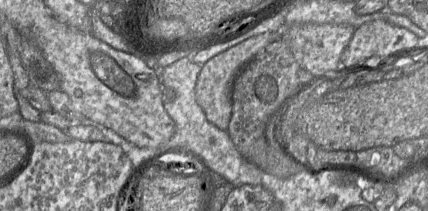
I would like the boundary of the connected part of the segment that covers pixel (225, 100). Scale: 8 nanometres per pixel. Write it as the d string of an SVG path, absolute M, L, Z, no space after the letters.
M267 32L251 37L208 60L201 68L195 85L196 102L207 120L217 128L227 131L232 113L233 83L243 66L261 49L281 37L281 32Z

